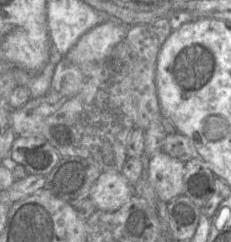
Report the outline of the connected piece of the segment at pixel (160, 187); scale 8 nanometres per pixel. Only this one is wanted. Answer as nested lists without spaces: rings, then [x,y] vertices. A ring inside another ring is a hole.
[[[162,150],[149,158],[147,175],[160,200],[169,203],[183,195],[185,163]]]

